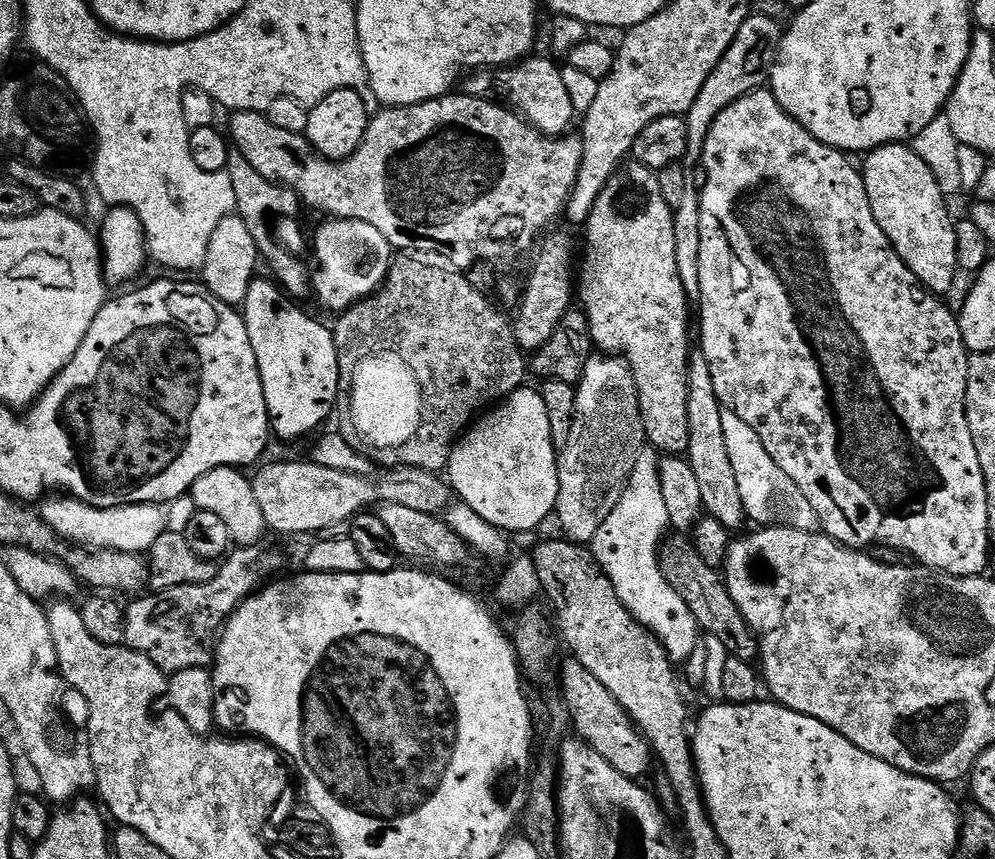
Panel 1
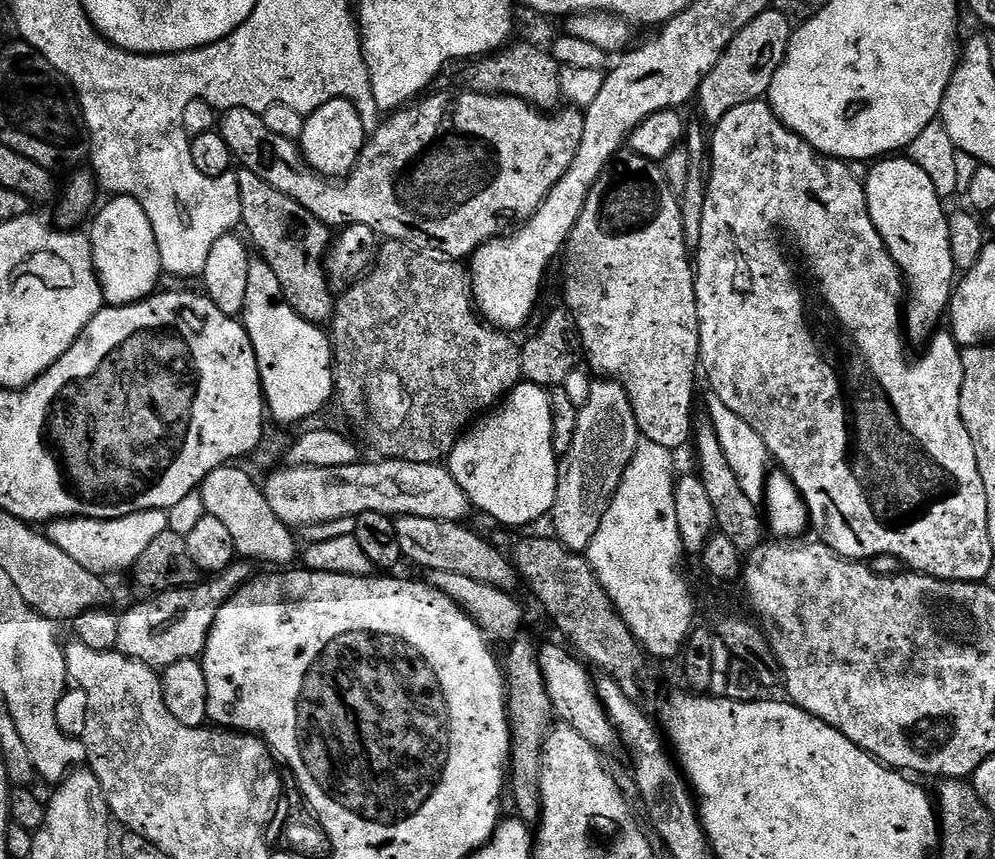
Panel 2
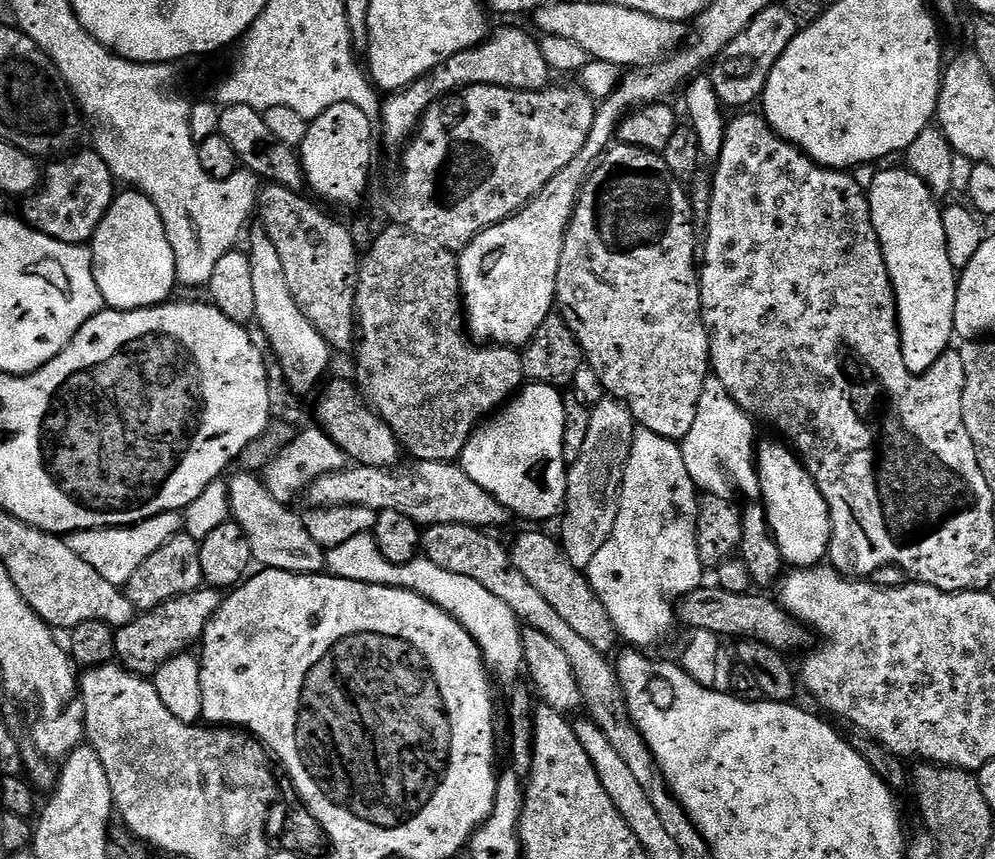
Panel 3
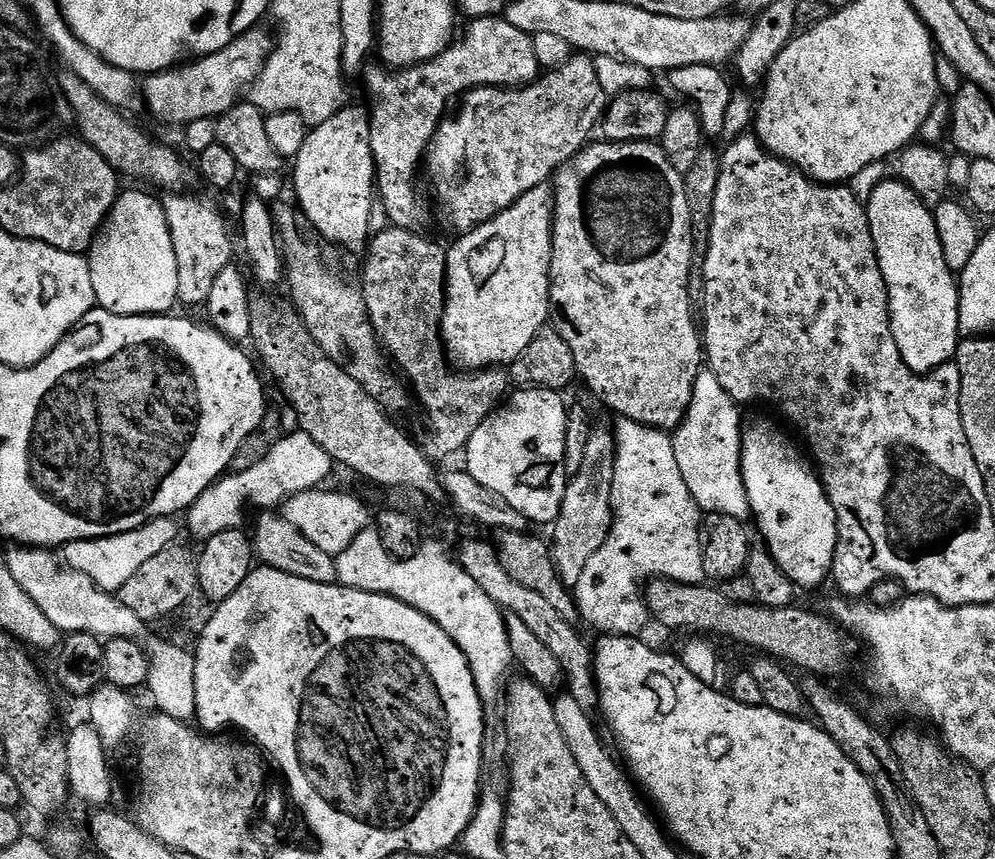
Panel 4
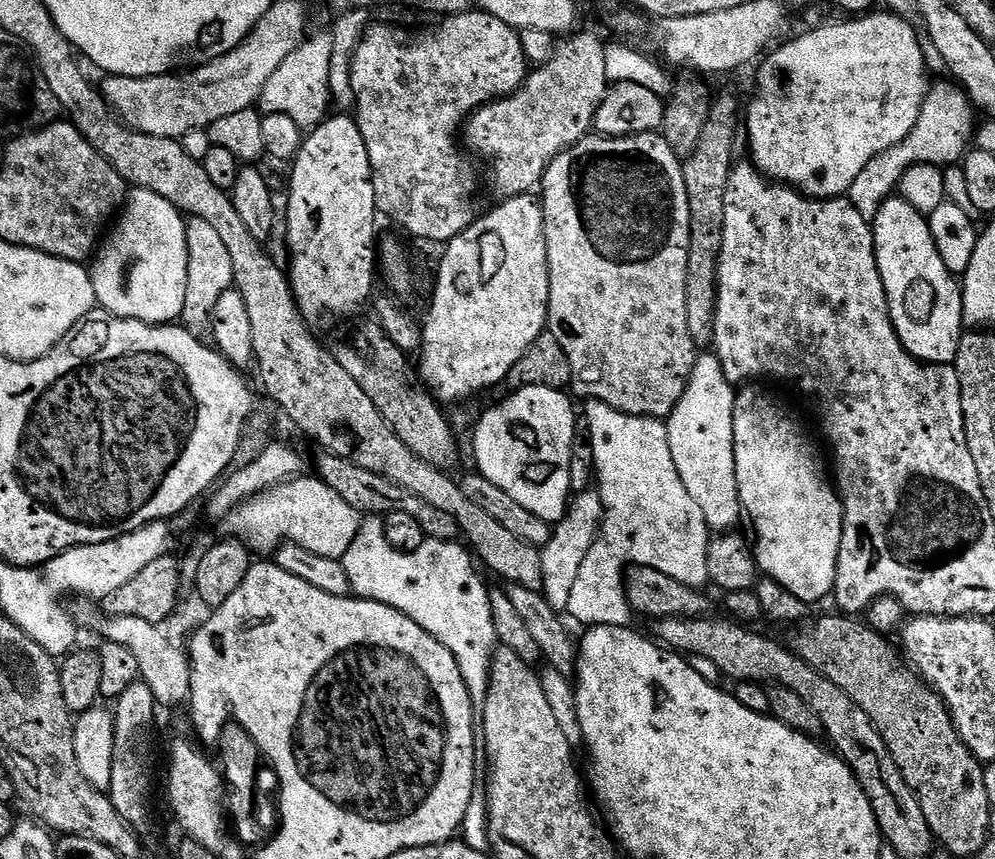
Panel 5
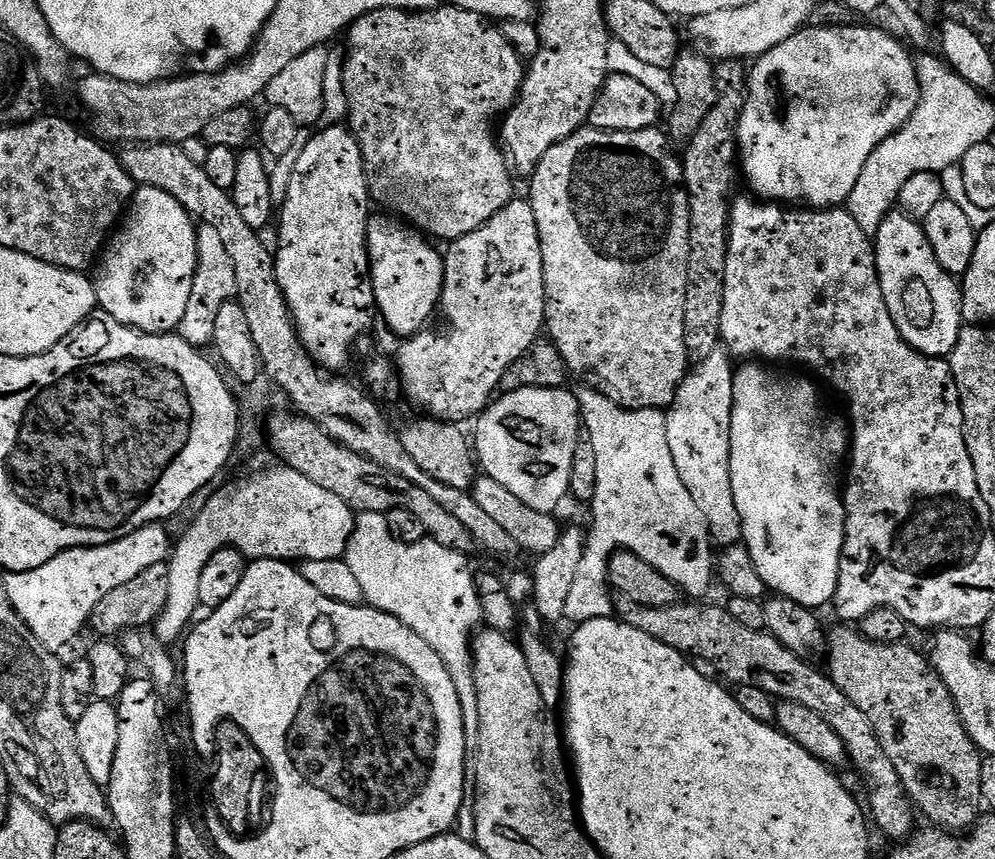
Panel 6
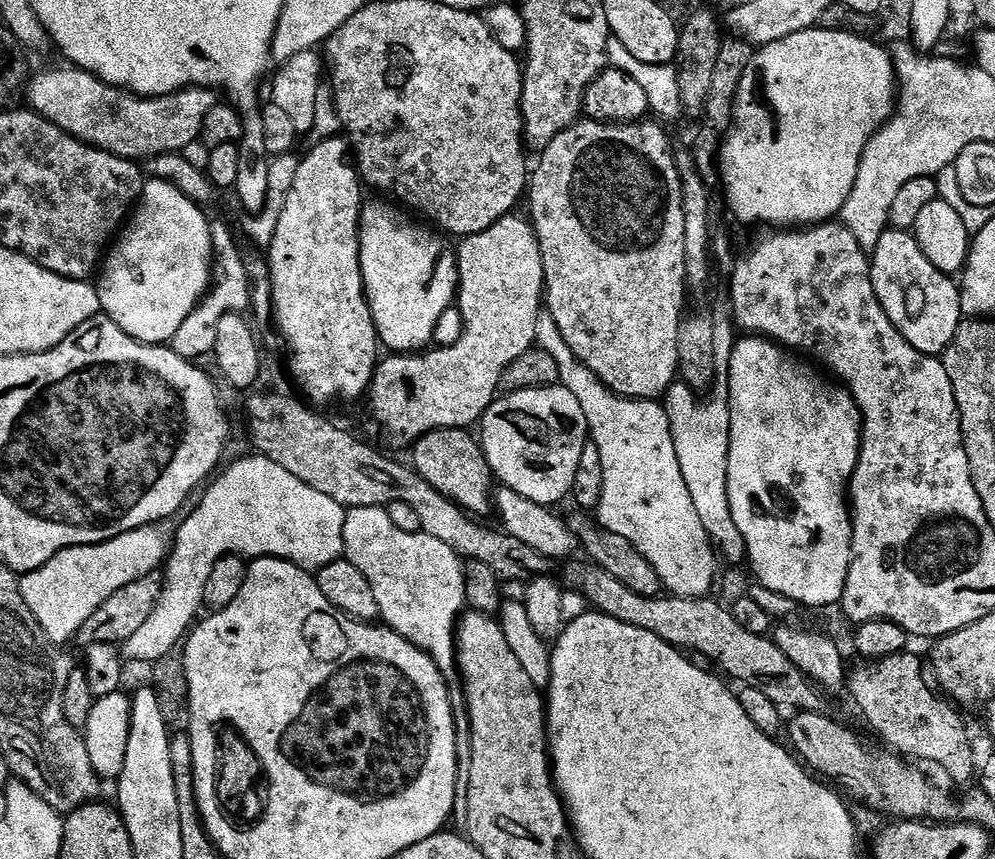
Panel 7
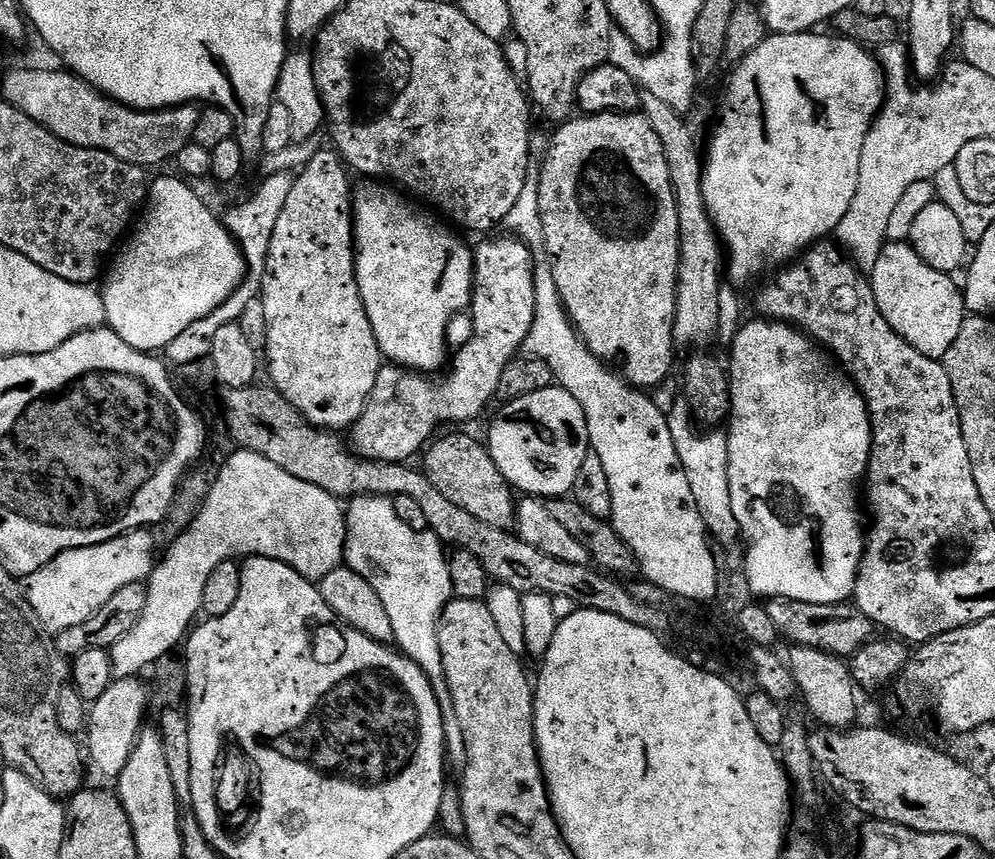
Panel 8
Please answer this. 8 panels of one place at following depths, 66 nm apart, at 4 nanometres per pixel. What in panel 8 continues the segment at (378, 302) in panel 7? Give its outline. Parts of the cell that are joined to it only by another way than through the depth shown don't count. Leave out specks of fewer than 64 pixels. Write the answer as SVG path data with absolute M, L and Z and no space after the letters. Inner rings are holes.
M364 182L361 188L359 185L355 189L352 215L358 290L366 306L370 326L374 326L374 338L378 338L381 357L401 368L411 368L421 374L436 374L445 367L450 356L448 327L452 319L472 303L476 274L474 252L451 232L453 229L447 223L439 224L435 215L432 217L419 212L407 195L399 196L395 190L384 182Z

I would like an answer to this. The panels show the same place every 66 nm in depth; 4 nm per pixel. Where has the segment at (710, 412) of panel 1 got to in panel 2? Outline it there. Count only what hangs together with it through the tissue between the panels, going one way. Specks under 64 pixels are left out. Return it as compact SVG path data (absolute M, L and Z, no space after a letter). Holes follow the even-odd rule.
M707 418L697 419L694 424L694 445L696 444L696 464L702 486L706 486L706 498L710 498L710 506L714 506L714 516L719 535L728 536L734 546L738 546L741 554L751 554L765 543L766 520L761 509L750 498L746 498L742 486L738 486L738 478L734 478L734 470L730 470L730 462L722 444L718 442L718 434L712 421Z

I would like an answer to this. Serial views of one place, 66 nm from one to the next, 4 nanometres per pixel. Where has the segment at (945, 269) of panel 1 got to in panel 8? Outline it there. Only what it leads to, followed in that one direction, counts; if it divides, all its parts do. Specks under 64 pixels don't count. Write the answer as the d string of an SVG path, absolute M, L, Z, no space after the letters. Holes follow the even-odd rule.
M909 243L885 244L870 274L882 318L886 318L892 329L907 344L914 346L914 350L939 361L943 361L946 350L954 346L954 338L958 338L966 315L961 285L952 280L955 279L949 273L926 266Z

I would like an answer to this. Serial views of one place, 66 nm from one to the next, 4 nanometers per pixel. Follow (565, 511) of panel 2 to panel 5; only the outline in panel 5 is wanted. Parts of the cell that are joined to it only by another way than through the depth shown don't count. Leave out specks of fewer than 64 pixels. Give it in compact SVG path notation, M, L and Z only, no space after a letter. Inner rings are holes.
M599 491L575 493L571 497L568 511L552 528L552 537L540 548L544 583L542 594L555 612L563 613L567 609L572 587L578 579L578 570L582 570L582 562L586 562L586 554L590 554L596 537L600 535L600 525L603 522L604 507L600 501Z

